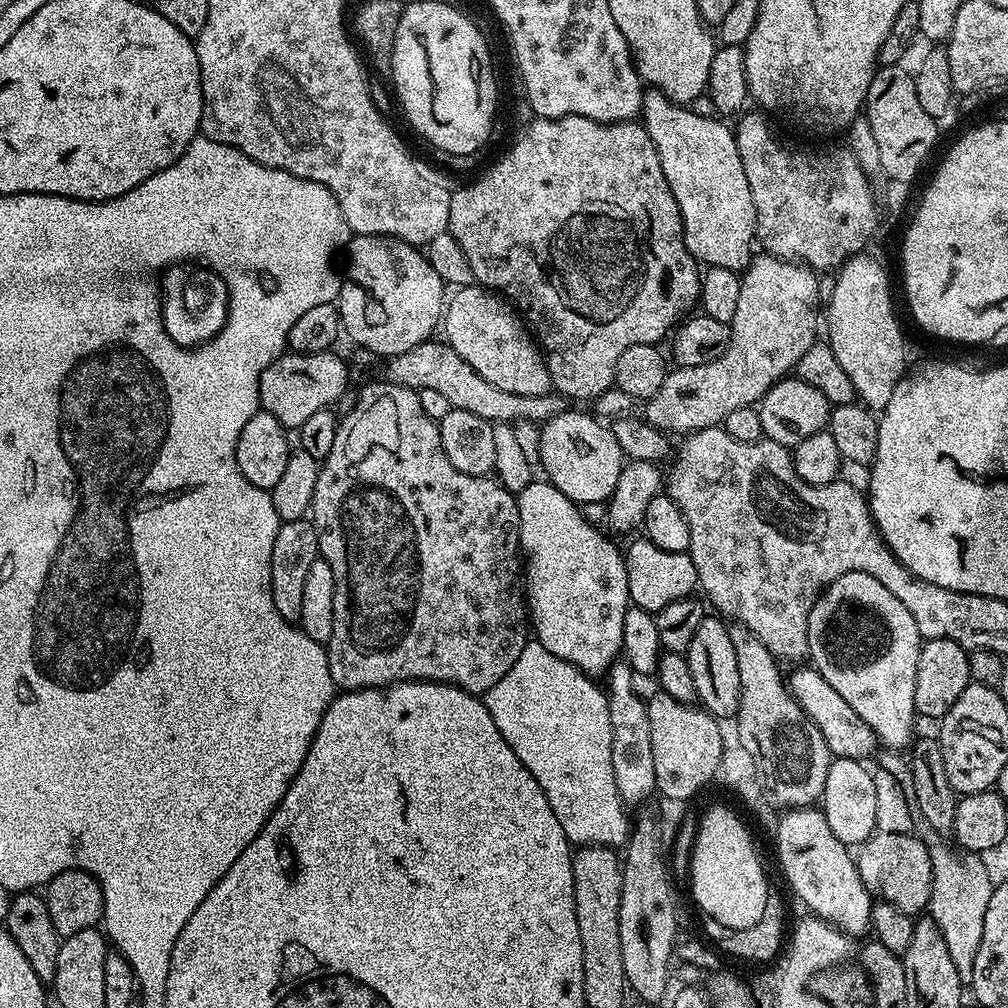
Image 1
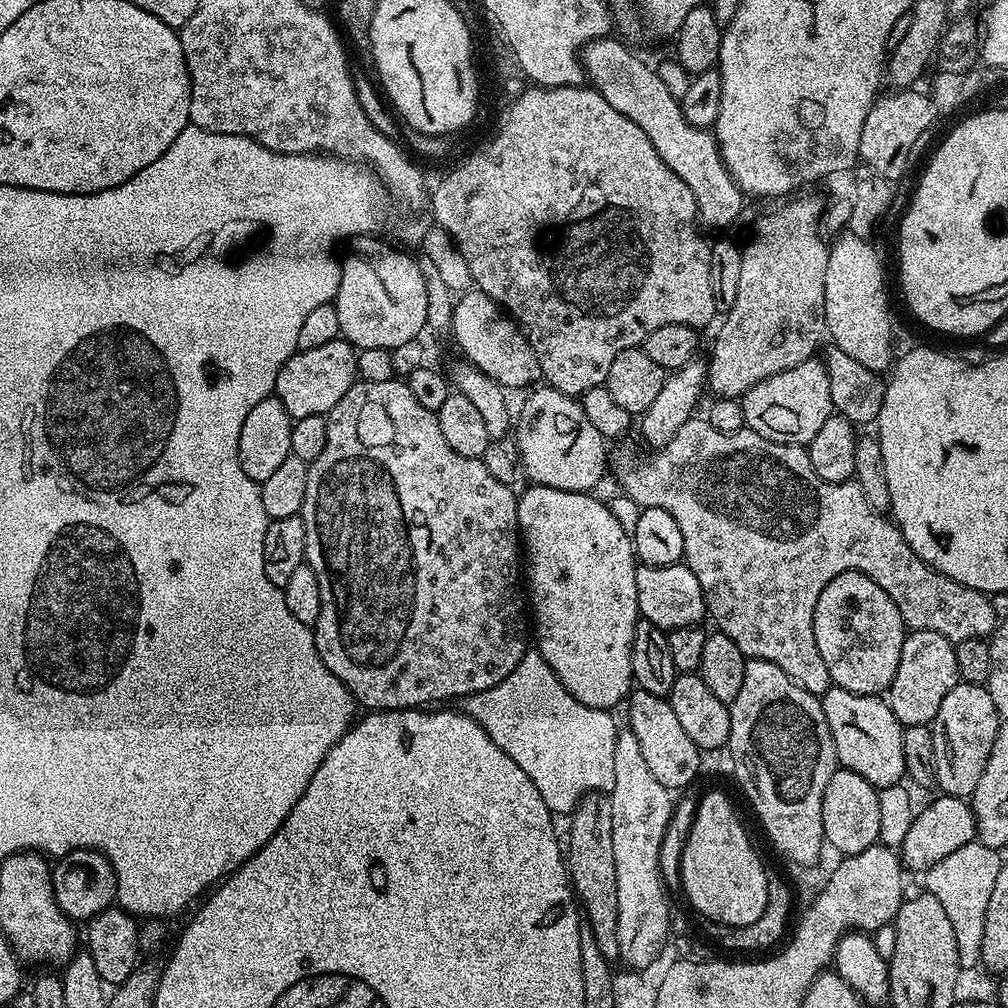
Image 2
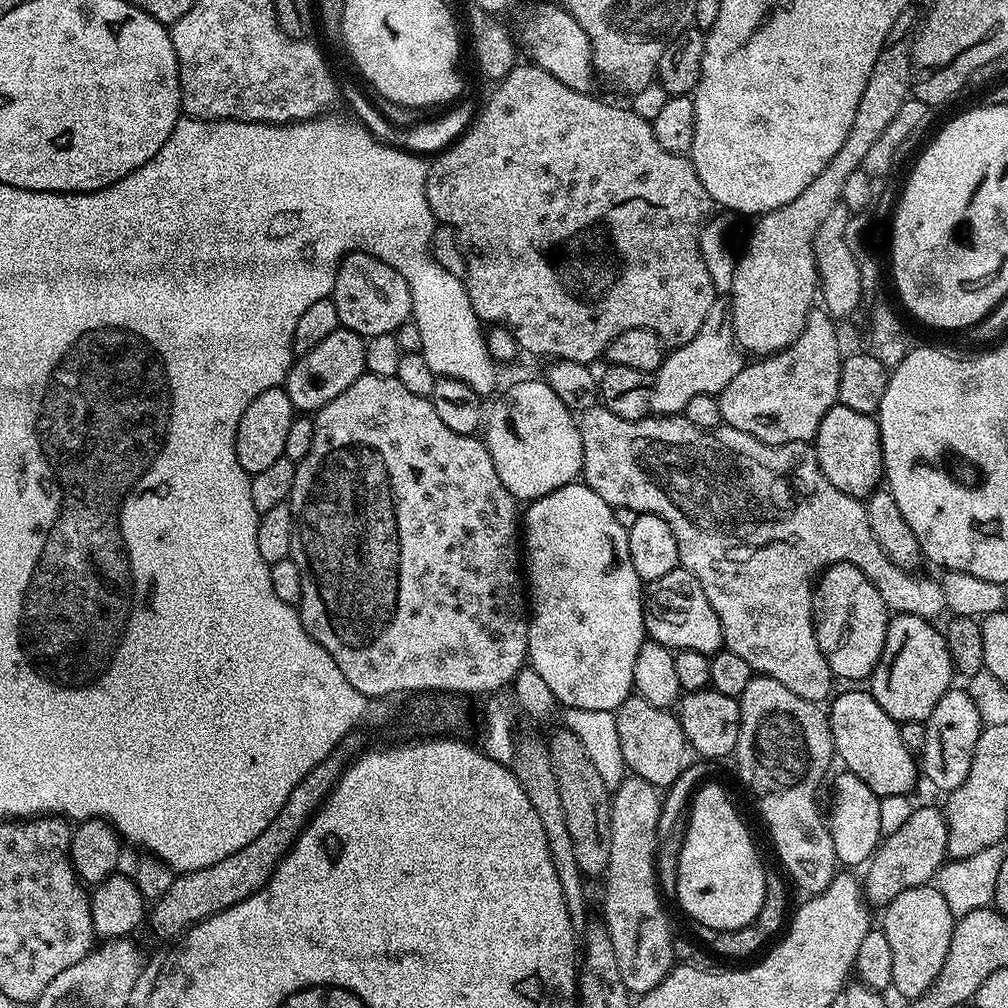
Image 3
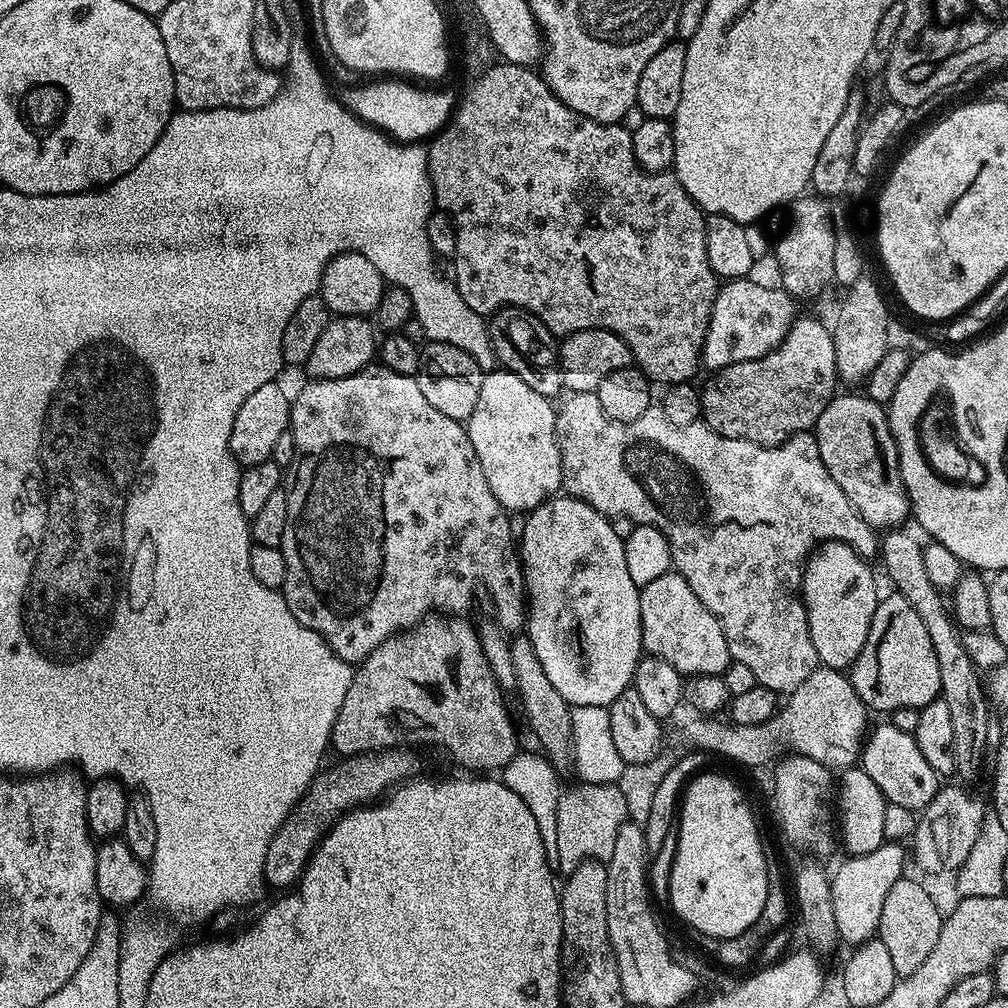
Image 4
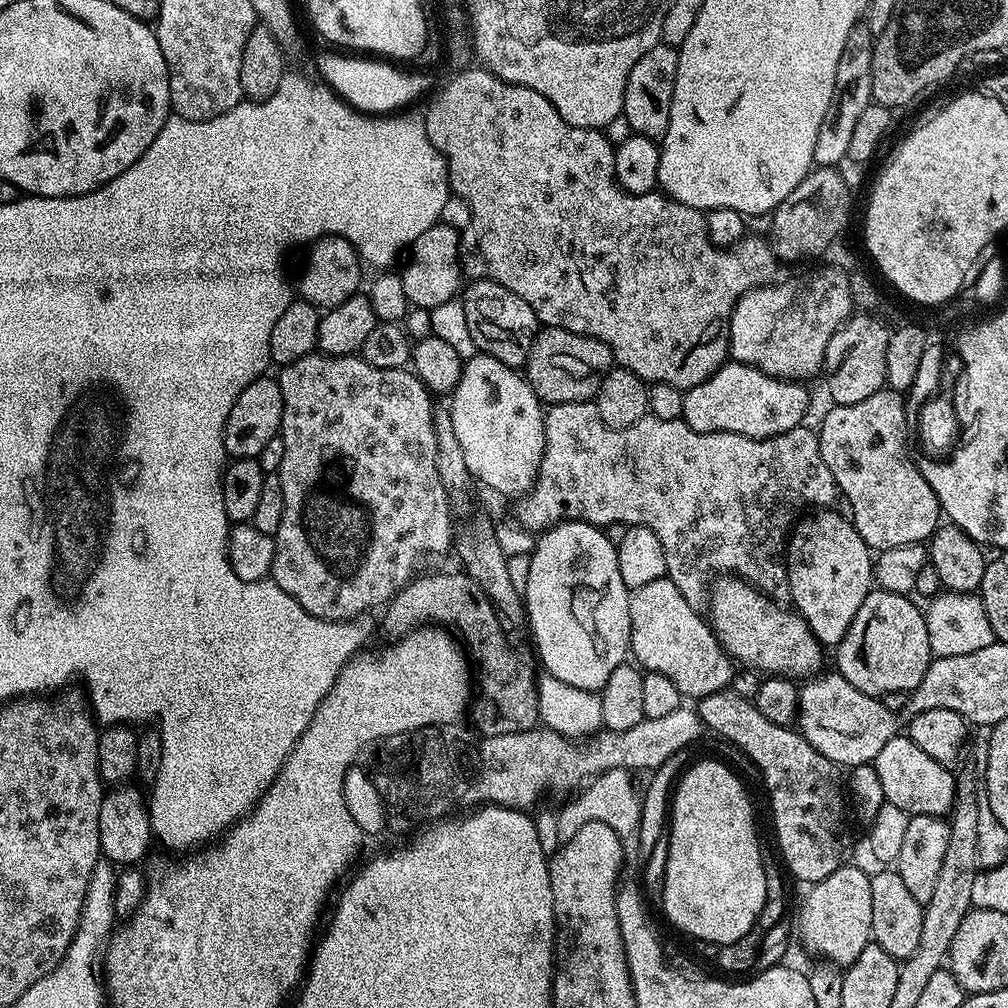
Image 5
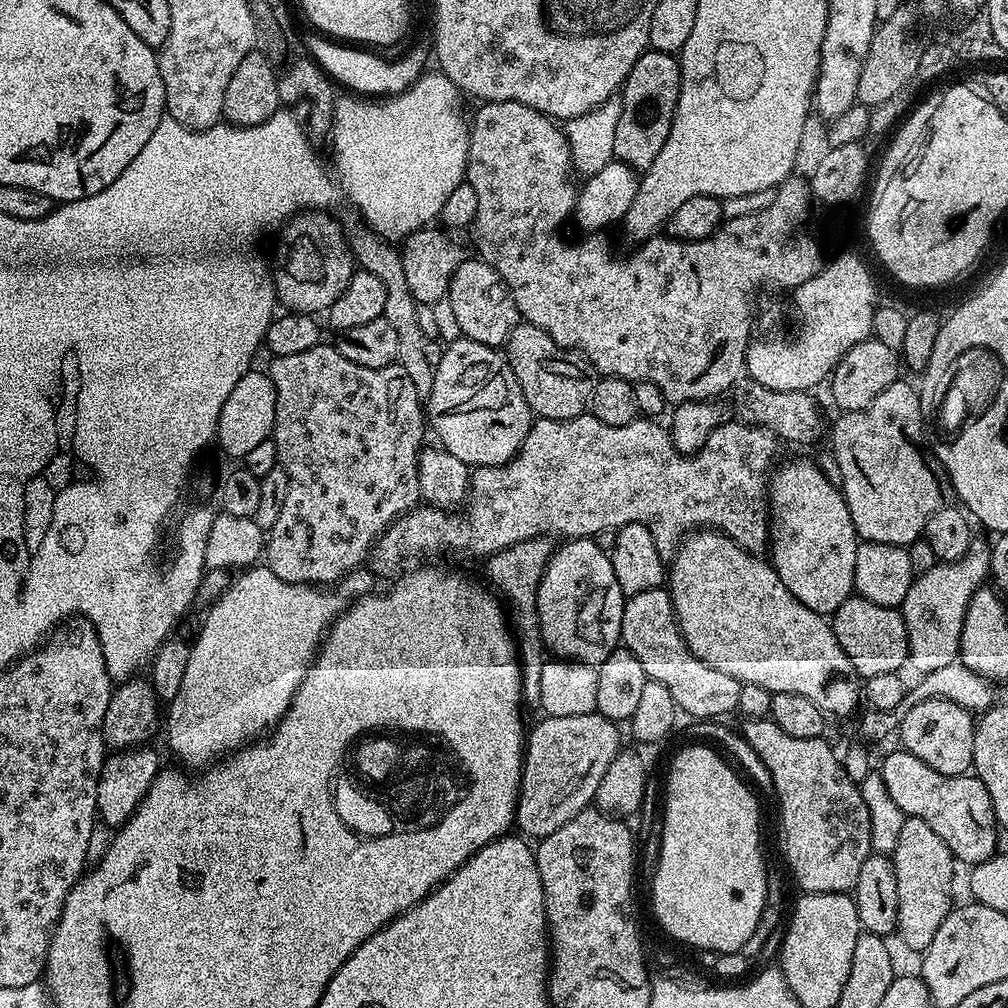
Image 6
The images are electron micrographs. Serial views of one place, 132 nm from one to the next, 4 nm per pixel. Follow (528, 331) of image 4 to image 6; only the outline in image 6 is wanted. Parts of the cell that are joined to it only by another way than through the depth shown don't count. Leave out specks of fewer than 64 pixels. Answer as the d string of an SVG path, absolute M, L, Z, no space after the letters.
M479 258L461 259L454 270L446 295L454 310L454 319L460 327L463 339L482 342L486 346L499 349L507 345L508 335L515 330L521 319L514 298L506 282L487 263Z

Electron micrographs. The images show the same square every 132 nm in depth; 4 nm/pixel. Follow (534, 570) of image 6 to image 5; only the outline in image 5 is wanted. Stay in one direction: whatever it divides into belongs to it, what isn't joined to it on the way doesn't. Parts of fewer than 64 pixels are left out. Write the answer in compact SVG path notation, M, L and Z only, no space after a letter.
M463 570L428 575L417 575L392 597L384 620L382 616L382 628L392 638L407 636L418 626L439 626L459 637L474 665L478 691L470 704L470 720L472 716L481 737L518 734L537 727L540 724L536 689L538 672L532 669L531 662L522 653L512 649L509 633L498 626L496 607L489 602L478 582L471 580Z

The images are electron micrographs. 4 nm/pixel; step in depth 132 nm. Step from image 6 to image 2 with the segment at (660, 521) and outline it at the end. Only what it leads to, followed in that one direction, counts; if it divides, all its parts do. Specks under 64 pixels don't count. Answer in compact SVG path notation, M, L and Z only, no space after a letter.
M693 418L682 426L678 426L676 437L670 442L666 442L666 446L655 449L651 455L649 460L644 460L641 464L632 464L629 468L621 470L620 484L624 487L625 494L634 503L640 504L641 509L666 510L666 514L671 514L674 522L678 522L678 530L682 530L682 538L684 539L683 563L688 565L694 578L698 578L698 586L702 586L707 615L710 620L712 616L719 632L726 634L726 638L730 638L730 642L734 642L734 646L738 646L738 650L742 650L744 657L750 660L774 662L774 666L778 666L778 670L786 670L788 677L810 694L823 697L824 693L833 687L830 670L826 670L826 662L822 662L822 654L818 654L818 642L814 642L812 637L812 619L814 618L814 606L818 606L818 594L822 594L822 590L826 590L828 583L834 578L838 578L838 574L843 572L868 573L871 580L878 582L878 586L882 586L882 590L886 590L886 594L890 594L890 598L898 606L904 623L909 629L937 632L942 634L942 638L953 642L966 639L983 640L991 637L993 630L996 629L998 623L996 611L991 599L985 593L962 586L958 582L935 572L926 562L922 562L922 558L918 558L918 554L914 554L914 550L910 550L906 538L895 523L887 515L875 512L870 506L870 502L866 502L866 497L862 495L859 484L855 482L831 484L818 478L818 474L808 457L807 447L799 444L770 442L766 438L762 438L762 434L750 431L747 426L734 434L722 434L722 430L714 430L714 426L710 426L707 419Z

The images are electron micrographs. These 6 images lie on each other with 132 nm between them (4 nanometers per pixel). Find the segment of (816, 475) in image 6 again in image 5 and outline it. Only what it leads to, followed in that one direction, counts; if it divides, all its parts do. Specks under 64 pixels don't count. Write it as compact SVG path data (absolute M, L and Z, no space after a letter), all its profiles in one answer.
M816 510L805 515L793 527L786 549L791 607L800 613L824 646L835 646L846 638L858 610L862 610L862 602L866 602L868 593L874 588L874 556L868 543L862 538L862 534L858 534L847 515L839 516L832 511L836 510Z

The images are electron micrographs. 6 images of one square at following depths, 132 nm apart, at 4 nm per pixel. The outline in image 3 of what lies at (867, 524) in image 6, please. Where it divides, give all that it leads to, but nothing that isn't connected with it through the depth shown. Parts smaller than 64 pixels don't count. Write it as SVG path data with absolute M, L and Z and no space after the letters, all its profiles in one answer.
M839 402L822 418L814 441L822 474L838 490L857 498L866 498L881 487L884 455L880 445L880 425L872 416L858 414Z

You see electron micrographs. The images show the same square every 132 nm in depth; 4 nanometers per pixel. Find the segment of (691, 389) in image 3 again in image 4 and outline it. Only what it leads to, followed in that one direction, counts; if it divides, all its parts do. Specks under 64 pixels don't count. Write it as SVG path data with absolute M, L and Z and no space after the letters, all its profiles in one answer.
M756 278L727 281L717 291L704 335L703 367L719 370L770 354L792 329L792 305L793 298L780 286L771 288L768 284L759 284Z

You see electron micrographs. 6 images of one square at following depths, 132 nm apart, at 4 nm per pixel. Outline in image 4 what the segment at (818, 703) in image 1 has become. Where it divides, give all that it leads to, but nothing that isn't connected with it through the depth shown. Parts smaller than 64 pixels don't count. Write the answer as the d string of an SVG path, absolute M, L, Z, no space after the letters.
M884 722L884 724L880 724L875 728L876 725L867 733L862 749L864 772L870 774L870 778L874 778L878 790L882 790L887 803L906 806L910 811L919 813L934 798L934 794L940 791L942 787L941 777L932 769L930 762L926 762L926 758L922 758L922 750L918 750L916 737L913 733L898 730L891 722Z

